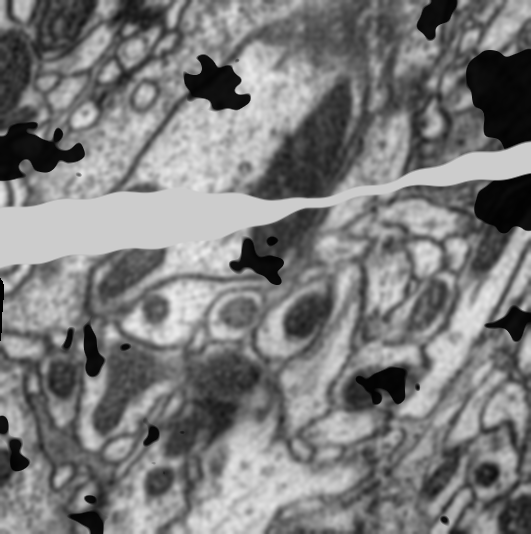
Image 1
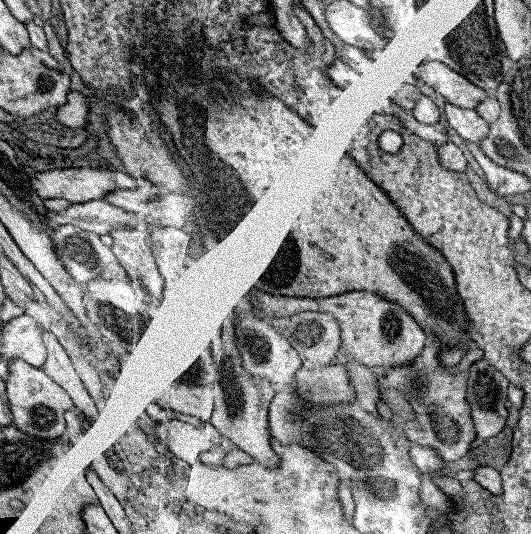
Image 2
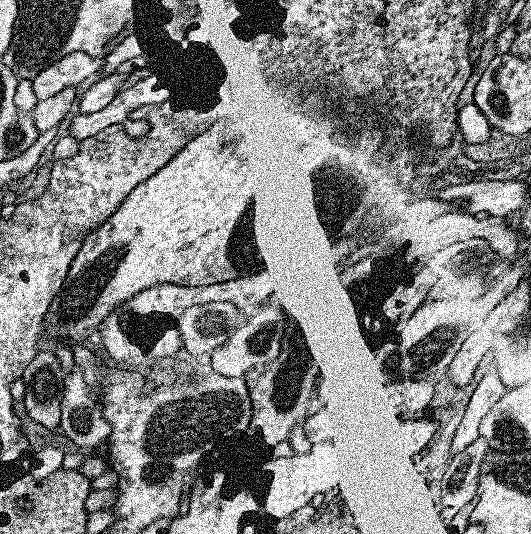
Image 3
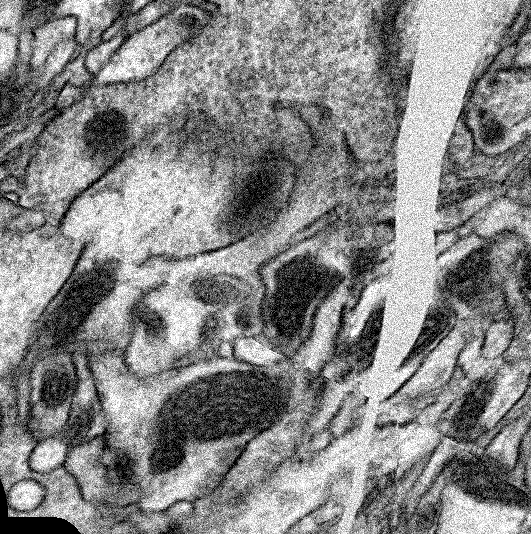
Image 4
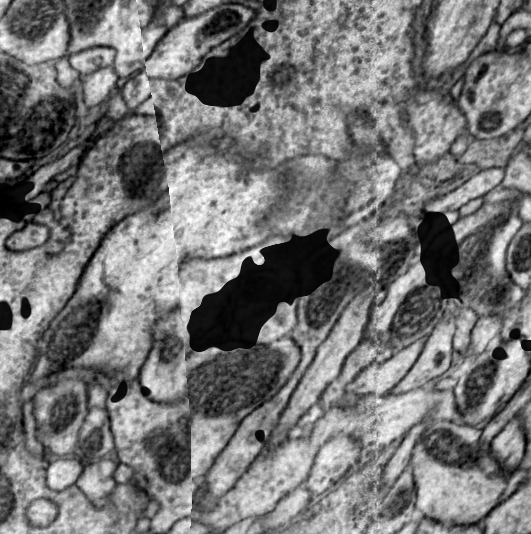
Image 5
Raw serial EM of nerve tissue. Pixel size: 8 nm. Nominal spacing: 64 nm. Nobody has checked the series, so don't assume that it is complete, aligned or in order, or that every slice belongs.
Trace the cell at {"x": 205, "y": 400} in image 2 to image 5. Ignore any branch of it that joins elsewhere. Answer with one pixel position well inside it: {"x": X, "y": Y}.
{"x": 380, "y": 379}

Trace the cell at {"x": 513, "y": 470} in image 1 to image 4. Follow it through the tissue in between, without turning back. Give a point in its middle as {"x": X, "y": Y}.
{"x": 484, "y": 403}

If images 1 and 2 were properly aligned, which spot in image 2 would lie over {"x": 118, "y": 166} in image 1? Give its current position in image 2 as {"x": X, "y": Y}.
{"x": 417, "y": 217}

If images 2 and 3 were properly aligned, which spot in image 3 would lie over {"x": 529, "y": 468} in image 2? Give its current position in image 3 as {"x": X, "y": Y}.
{"x": 6, "y": 449}

